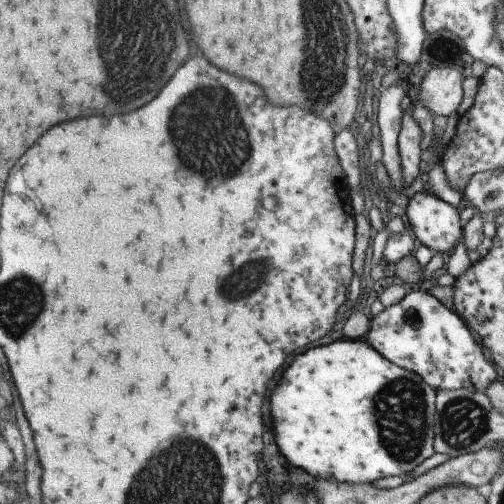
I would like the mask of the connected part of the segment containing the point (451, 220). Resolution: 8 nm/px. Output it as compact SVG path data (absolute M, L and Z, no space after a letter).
M420 191L409 198L402 215L423 245L434 253L442 252L448 256L457 243L463 242L460 210L436 195Z

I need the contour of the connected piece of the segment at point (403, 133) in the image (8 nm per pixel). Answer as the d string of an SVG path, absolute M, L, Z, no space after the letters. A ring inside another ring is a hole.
M411 106L401 116L401 127L397 138L406 188L420 174L418 164L420 164L421 151L425 144L423 133L424 131L413 117Z

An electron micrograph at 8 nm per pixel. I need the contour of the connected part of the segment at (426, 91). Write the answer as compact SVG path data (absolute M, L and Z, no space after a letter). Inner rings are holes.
M433 68L421 81L421 104L434 116L457 114L463 99L464 75L455 68Z

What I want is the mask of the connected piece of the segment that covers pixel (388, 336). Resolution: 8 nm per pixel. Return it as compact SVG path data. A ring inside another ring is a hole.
M424 287L417 291L408 291L400 302L373 316L367 333L367 343L373 346L386 360L419 374L424 382L434 387L436 391L472 388L483 392L491 382L494 382L501 375L501 371L496 368L493 362L484 358L480 341L475 336L472 337L470 329L461 316L454 310L444 307Z

